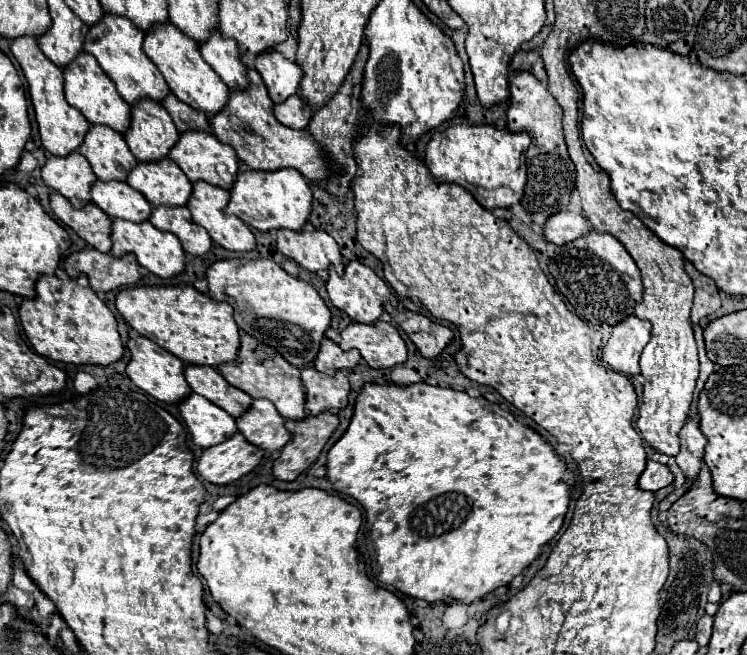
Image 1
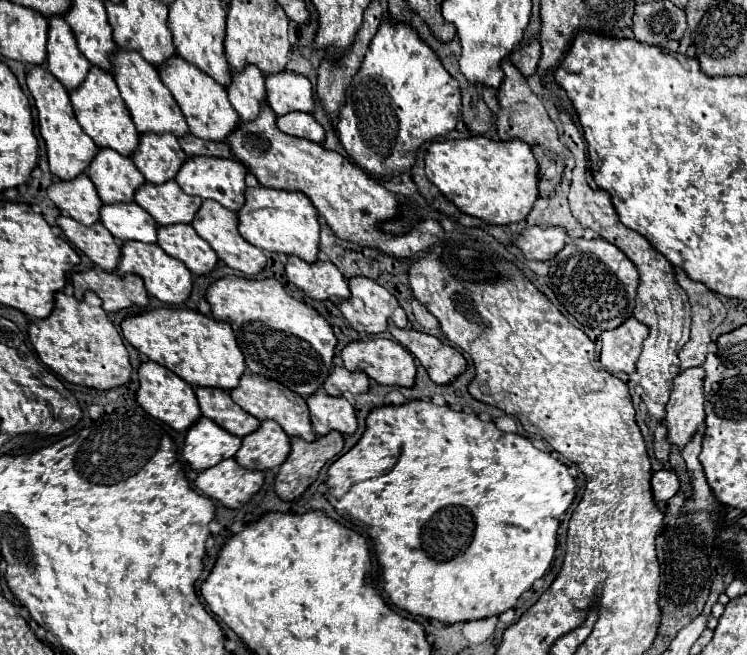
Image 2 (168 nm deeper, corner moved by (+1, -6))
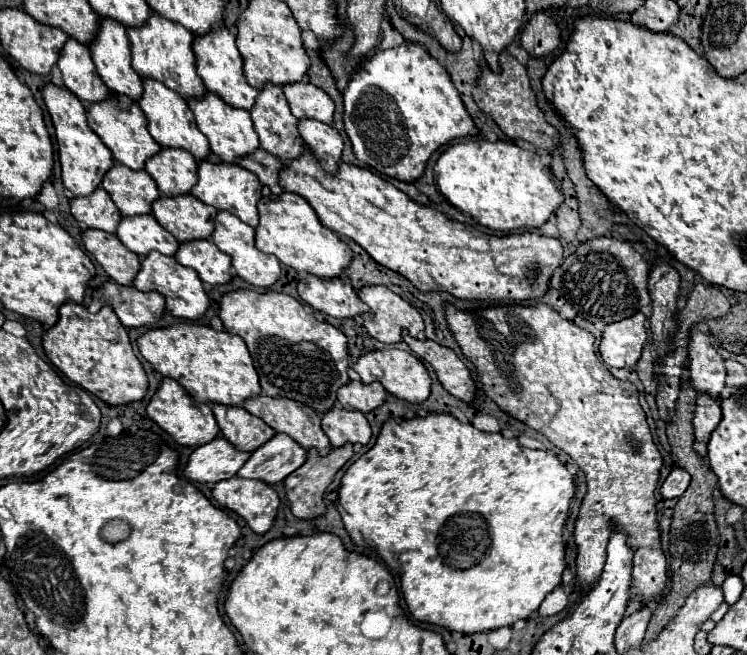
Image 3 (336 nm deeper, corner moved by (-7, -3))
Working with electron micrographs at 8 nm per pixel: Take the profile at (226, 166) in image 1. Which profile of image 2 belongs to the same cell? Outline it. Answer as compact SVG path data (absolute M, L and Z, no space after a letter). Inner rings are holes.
M194 157L186 159L176 175L176 183L188 195L198 195L202 199L214 199L230 211L238 211L244 205L244 175L246 167L236 159L216 159L216 157Z

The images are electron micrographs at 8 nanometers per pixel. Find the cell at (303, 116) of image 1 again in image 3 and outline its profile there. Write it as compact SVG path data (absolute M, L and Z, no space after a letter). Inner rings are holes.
M300 120L298 130L320 166L328 174L336 174L342 156L342 138L338 130L318 120Z

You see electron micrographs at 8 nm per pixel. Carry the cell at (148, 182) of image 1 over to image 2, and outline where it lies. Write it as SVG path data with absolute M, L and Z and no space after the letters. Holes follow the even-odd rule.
M174 179L160 185L146 181L138 187L134 201L146 209L158 225L190 223L202 205L202 199L186 195Z

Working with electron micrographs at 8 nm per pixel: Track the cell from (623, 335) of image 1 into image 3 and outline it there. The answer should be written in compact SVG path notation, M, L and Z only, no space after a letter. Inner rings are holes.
M638 312L622 322L614 322L604 328L600 340L600 356L606 366L630 368L638 362L646 338L646 318L642 312Z

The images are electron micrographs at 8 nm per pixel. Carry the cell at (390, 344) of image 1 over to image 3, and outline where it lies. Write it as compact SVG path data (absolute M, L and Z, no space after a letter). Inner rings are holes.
M398 348L368 352L368 354L360 356L360 360L354 364L354 370L360 374L364 384L380 382L392 396L406 400L410 404L422 404L430 396L430 374L428 374L426 366L410 352L404 352Z

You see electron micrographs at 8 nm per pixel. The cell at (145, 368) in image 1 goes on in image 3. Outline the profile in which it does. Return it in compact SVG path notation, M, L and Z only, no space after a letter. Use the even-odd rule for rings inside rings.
M164 378L158 392L152 396L152 400L148 404L148 416L164 432L168 432L174 438L174 442L180 444L180 446L198 448L202 444L208 444L210 440L214 440L220 434L220 428L214 420L214 414L212 414L210 406L194 404L192 398L186 394L186 390L182 386L178 386L176 380L170 380L170 378Z

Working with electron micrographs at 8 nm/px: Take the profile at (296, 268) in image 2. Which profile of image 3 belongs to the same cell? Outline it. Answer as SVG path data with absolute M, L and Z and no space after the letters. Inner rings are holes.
M302 274L298 294L314 310L332 318L356 318L368 312L366 304L354 294L352 286L344 284L342 280L322 280Z

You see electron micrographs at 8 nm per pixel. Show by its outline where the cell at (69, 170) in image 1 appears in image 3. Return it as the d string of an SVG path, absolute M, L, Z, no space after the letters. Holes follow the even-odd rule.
M96 188L96 192L86 198L72 198L70 212L86 228L104 230L108 234L116 234L118 220L122 220L118 208L102 188Z

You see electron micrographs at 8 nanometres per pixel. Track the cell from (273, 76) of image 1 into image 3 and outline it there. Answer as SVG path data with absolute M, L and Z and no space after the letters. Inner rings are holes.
M296 82L296 84L288 84L284 88L286 100L290 104L290 110L294 112L296 118L312 118L324 124L332 124L332 116L334 116L334 102L332 98L316 88L314 84L304 84L304 82Z

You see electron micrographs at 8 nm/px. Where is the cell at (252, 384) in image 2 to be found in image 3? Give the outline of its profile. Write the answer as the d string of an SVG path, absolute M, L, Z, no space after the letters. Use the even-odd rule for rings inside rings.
M264 394L246 400L244 408L264 420L276 432L288 434L302 448L316 448L320 456L330 452L330 442L320 428L320 416L312 408L306 408L294 400L270 398Z

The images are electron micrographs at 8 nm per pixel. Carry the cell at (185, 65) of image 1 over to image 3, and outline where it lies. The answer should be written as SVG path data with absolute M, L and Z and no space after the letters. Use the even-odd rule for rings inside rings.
M206 92L204 98L188 100L188 106L194 112L198 128L208 138L210 148L220 158L220 162L224 162L224 164L236 164L238 158L250 156L254 150L260 148L258 134L254 132L252 118L250 118L250 114L246 110L238 110L238 108L232 108L228 104L222 104L222 100L216 94L212 94L212 92Z

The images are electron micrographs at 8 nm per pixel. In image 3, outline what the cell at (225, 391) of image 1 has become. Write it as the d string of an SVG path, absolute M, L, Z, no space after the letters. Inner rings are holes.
M212 406L216 422L222 430L222 436L242 452L254 452L276 432L264 424L260 418L248 414L244 408L236 406Z

